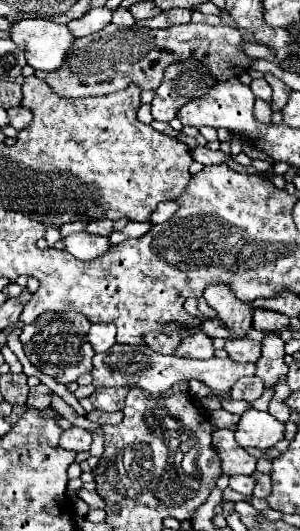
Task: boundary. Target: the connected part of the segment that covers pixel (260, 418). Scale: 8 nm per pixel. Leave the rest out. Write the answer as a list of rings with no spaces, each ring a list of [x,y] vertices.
[[[246,410],[238,422],[236,442],[242,448],[266,450],[284,438],[284,424],[278,422],[270,412]]]

